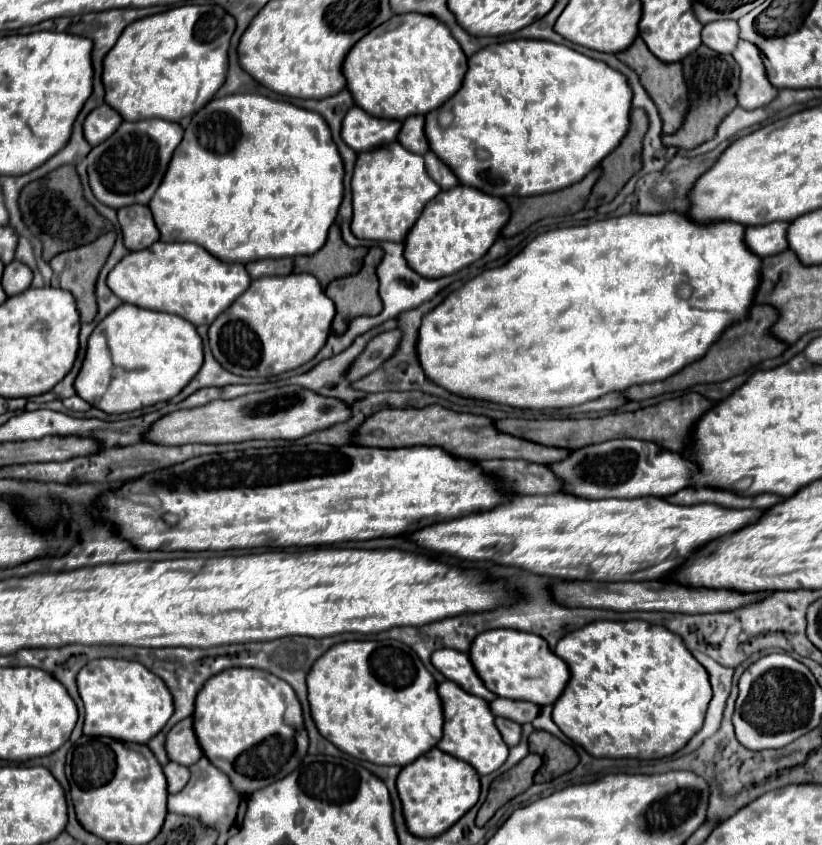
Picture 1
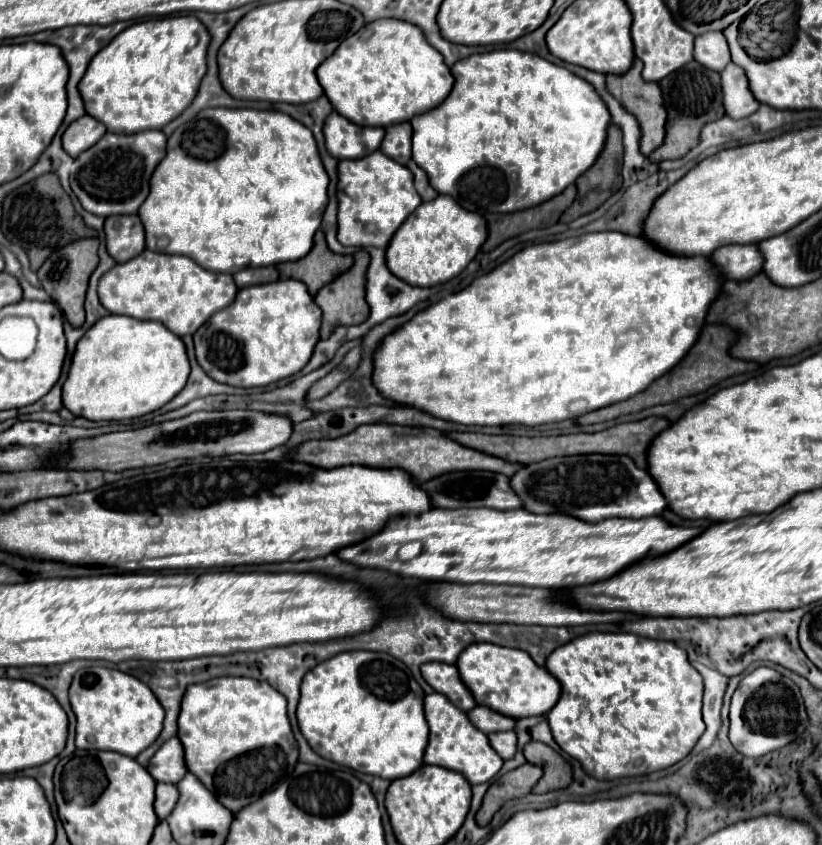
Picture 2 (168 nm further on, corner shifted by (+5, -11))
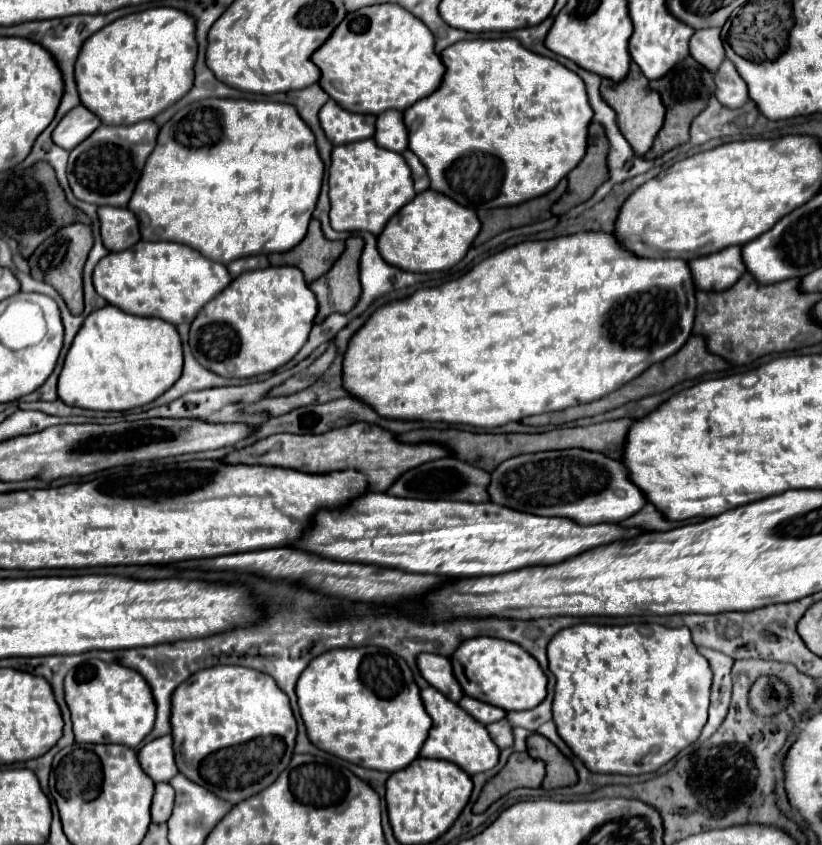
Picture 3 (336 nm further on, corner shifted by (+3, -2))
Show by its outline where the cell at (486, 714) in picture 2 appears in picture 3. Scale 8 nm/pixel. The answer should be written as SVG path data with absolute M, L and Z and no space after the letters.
M464 696L458 704L460 704L460 708L464 708L472 718L476 718L478 722L482 722L484 726L488 726L492 722L498 722L498 720L502 720L506 716L506 712L500 710L498 706L492 706L492 704L474 700L470 696Z

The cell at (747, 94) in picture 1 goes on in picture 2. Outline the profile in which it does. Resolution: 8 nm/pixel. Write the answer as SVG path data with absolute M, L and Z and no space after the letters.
M730 63L722 73L722 103L726 109L726 115L732 119L744 119L750 113L756 113L760 103L754 99L754 95L748 89L744 69Z

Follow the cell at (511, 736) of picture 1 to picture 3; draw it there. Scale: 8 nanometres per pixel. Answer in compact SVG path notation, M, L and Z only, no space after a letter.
M508 720L494 722L494 724L486 726L486 728L488 728L488 732L490 732L492 740L496 742L496 746L498 746L500 750L504 750L504 748L512 746L512 742L514 742L514 734L512 734L512 726L510 726L510 722L508 722Z

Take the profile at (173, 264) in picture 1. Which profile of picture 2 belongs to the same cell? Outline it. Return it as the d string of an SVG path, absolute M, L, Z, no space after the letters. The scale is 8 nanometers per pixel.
M148 249L126 263L114 265L98 283L100 303L110 313L160 321L180 337L194 333L216 311L228 307L236 293L238 287L230 273L212 273L186 255L166 255Z

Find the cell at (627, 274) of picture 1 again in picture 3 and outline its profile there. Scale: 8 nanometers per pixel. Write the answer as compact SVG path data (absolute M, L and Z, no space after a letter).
M576 232L552 240L524 240L482 260L458 280L450 280L438 288L416 290L408 300L378 308L348 344L344 356L344 386L352 396L364 398L364 402L372 402L376 412L384 414L384 418L420 418L430 422L492 428L520 420L524 416L564 410L602 398L638 378L648 366L664 362L664 358L676 354L676 350L680 350L692 334L696 312L694 294L696 286L688 270L688 262L676 258L640 258L624 248L622 242L608 232Z

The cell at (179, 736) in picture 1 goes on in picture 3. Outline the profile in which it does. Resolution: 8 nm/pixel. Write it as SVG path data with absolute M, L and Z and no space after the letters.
M172 734L148 742L138 752L138 762L154 782L170 782L178 774L172 748Z

